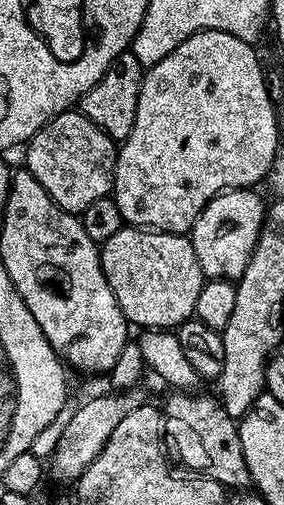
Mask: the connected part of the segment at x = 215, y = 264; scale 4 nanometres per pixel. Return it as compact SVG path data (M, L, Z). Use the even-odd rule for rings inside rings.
M234 188L226 190L220 196L216 196L210 204L201 211L199 218L191 229L191 239L195 258L199 258L199 266L202 274L209 280L228 280L236 282L247 269L248 262L252 258L257 240L261 236L262 224L265 221L267 204L256 196L256 191L248 188Z

